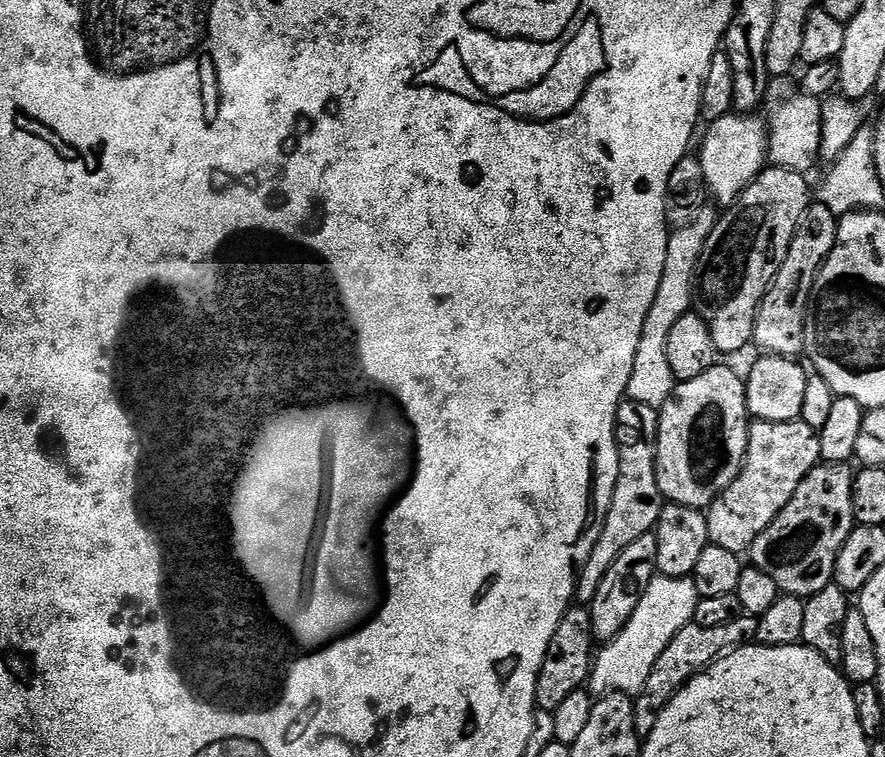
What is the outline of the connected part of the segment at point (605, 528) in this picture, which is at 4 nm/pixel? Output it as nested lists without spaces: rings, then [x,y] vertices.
[[[625,398],[618,406],[616,423],[619,431],[629,432],[636,441],[633,444],[626,444],[626,442],[620,444],[620,469],[618,482],[614,486],[614,498],[602,517],[600,536],[595,544],[587,549],[586,559],[578,572],[575,599],[581,605],[591,605],[594,594],[598,590],[598,582],[602,582],[606,570],[610,570],[614,558],[618,558],[618,554],[622,554],[622,550],[626,550],[630,542],[638,542],[638,538],[649,535],[656,527],[660,517],[662,497],[656,477],[656,449],[649,442],[655,441],[657,419],[657,409],[646,406],[642,402]]]

